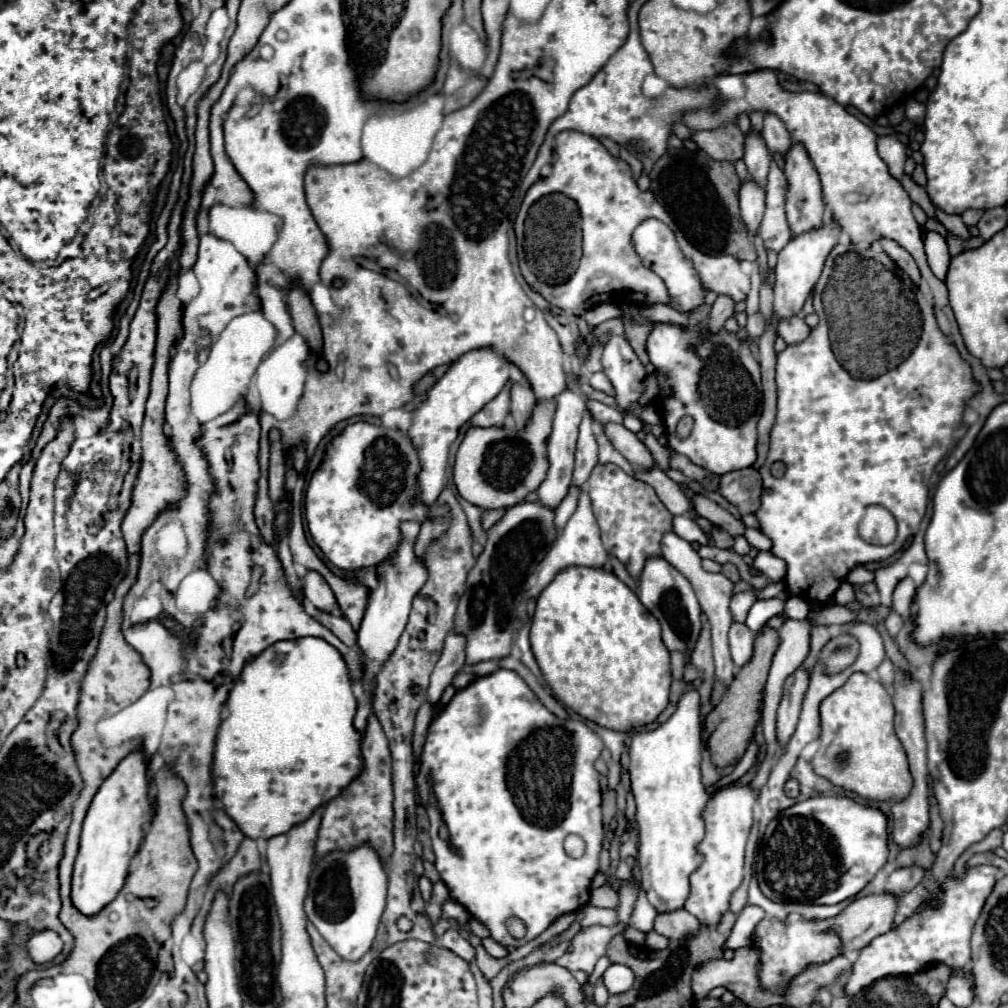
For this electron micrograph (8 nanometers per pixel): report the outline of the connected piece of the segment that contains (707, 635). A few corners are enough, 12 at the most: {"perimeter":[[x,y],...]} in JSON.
{"perimeter":[[703,624],[691,664],[703,684],[697,688],[707,702],[715,676],[711,656],[711,628]]}

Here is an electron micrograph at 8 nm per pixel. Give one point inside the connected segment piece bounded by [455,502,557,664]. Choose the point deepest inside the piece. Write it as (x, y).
(519, 541)

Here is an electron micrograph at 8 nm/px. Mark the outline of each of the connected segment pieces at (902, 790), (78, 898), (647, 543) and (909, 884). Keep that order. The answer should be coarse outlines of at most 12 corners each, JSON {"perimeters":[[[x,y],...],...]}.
{"perimeters":[[[855,672],[821,702],[819,776],[869,800],[913,780],[893,698]],[[141,752],[83,822],[71,900],[87,918],[125,884],[153,816]],[[597,464],[585,486],[603,546],[637,580],[673,514],[649,484]],[[897,868],[885,892],[901,896],[921,882],[925,868]]]}

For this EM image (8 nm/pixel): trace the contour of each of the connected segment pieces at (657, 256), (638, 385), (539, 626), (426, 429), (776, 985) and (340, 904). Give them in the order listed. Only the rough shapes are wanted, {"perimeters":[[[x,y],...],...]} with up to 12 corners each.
{"perimeters":[[[667,224],[635,228],[641,264],[667,284],[671,308],[693,312],[705,290]],[[609,334],[603,370],[621,408],[637,404],[645,366],[623,336]],[[559,570],[531,650],[553,696],[625,732],[669,704],[659,622],[613,572]],[[471,350],[413,410],[421,500],[445,486],[459,428],[507,380],[503,356]],[[789,914],[755,928],[759,986],[785,994],[809,966],[839,956],[827,920]],[[367,844],[321,856],[305,914],[347,960],[369,952],[387,872]]]}

